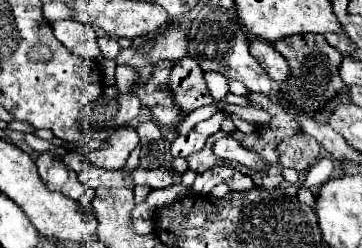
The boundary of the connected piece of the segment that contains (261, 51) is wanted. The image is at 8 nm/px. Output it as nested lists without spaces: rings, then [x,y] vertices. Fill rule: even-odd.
[[[252,40],[250,42],[250,52],[260,62],[260,66],[268,72],[268,76],[272,80],[276,80],[278,84],[284,84],[288,80],[288,76],[290,76],[288,62],[270,44],[260,42],[260,40]]]

